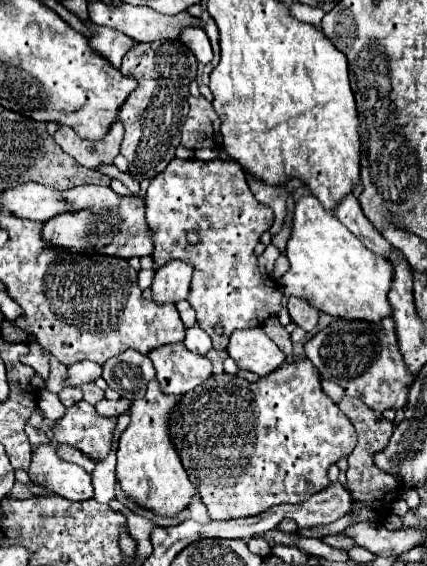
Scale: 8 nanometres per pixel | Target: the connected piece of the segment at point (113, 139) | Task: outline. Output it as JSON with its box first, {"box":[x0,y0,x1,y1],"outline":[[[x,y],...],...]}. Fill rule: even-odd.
{"box":[55,120,123,168],"outline":[[[117,120],[109,134],[103,140],[83,140],[75,134],[73,128],[69,126],[59,126],[59,130],[55,132],[55,142],[63,148],[63,152],[67,152],[69,156],[73,156],[81,166],[87,168],[97,168],[101,164],[113,164],[113,158],[119,154],[119,144],[123,140],[123,124],[121,120]]]}

